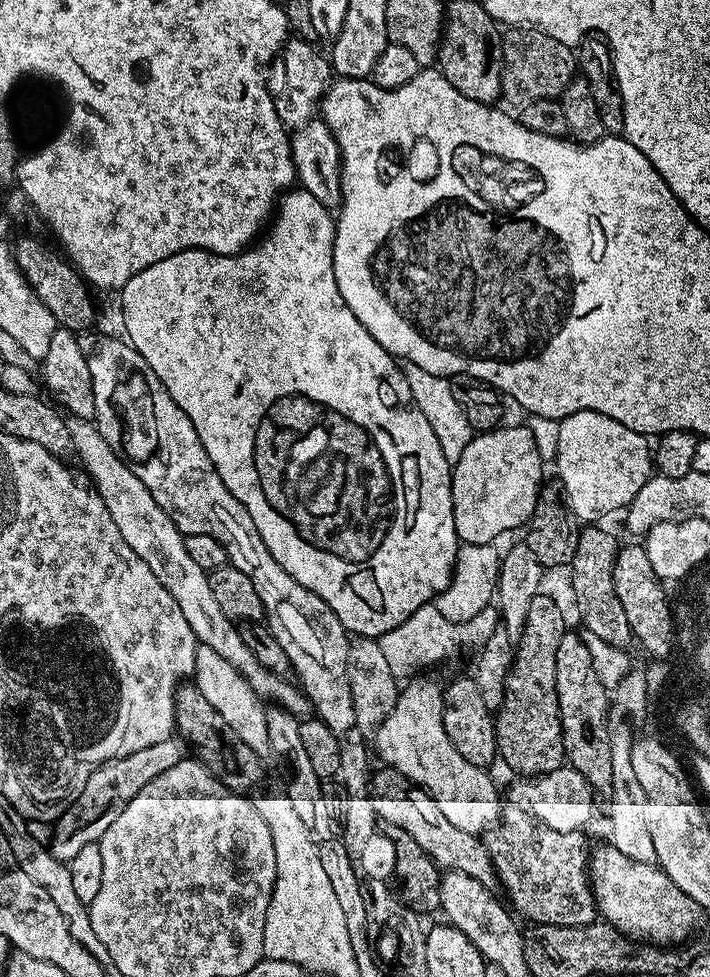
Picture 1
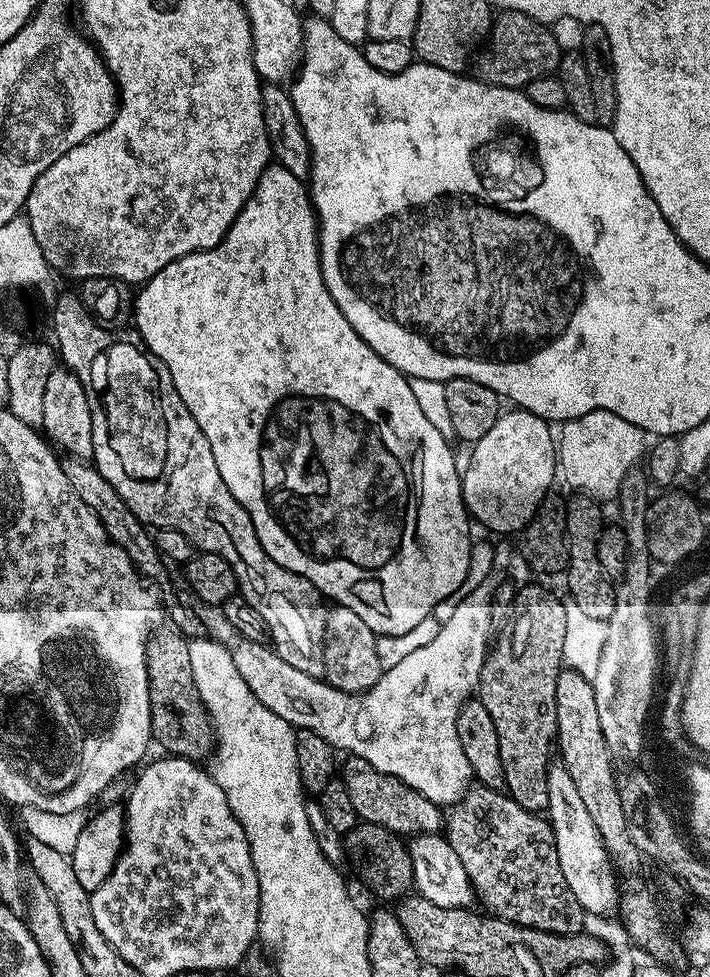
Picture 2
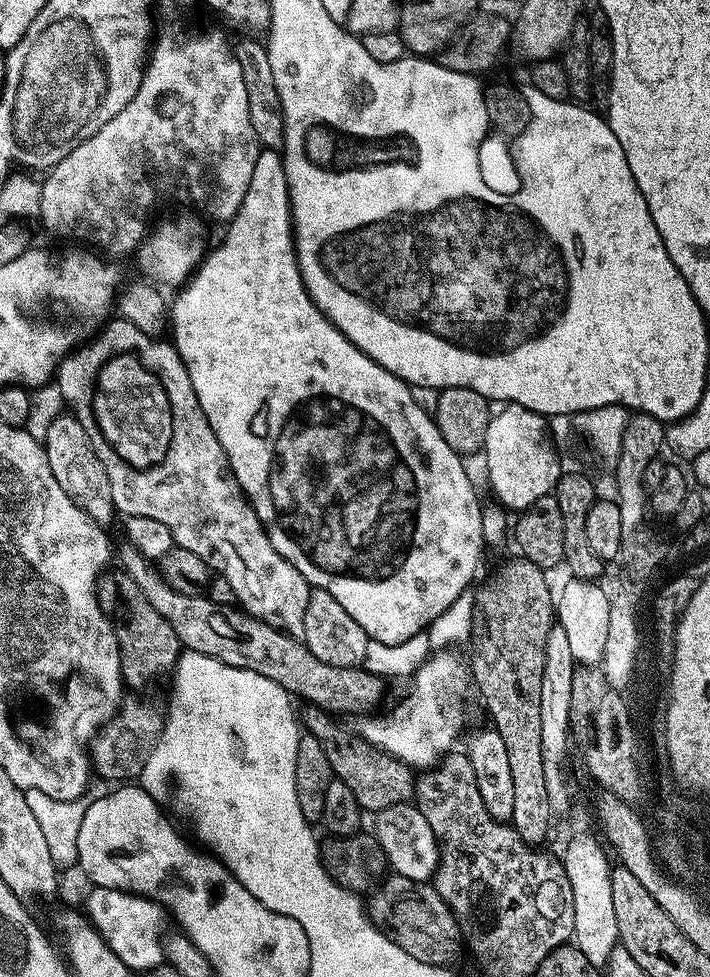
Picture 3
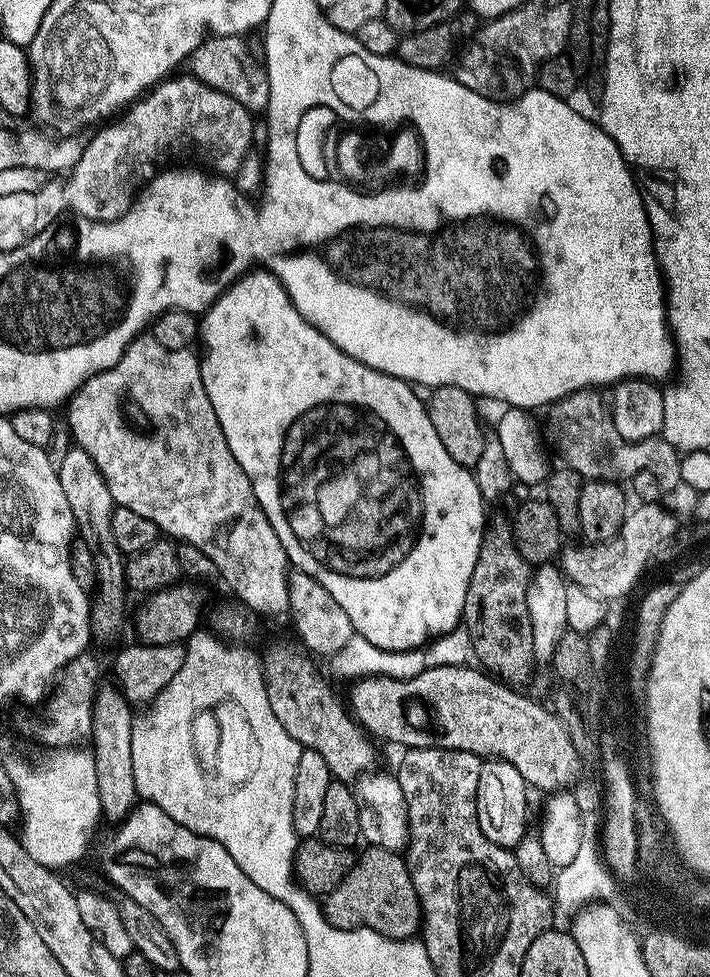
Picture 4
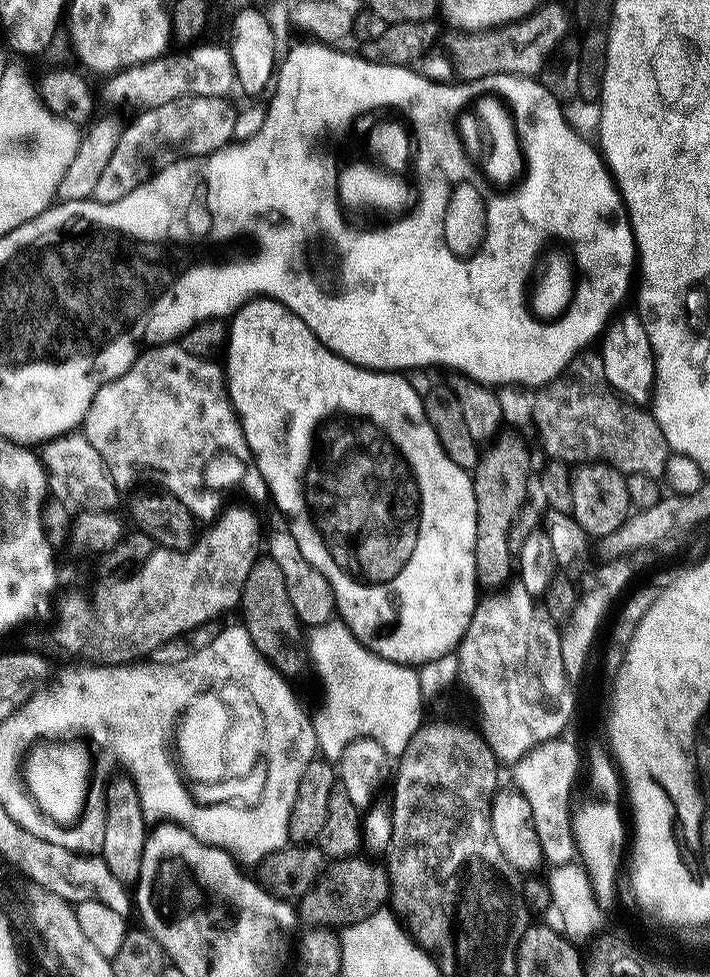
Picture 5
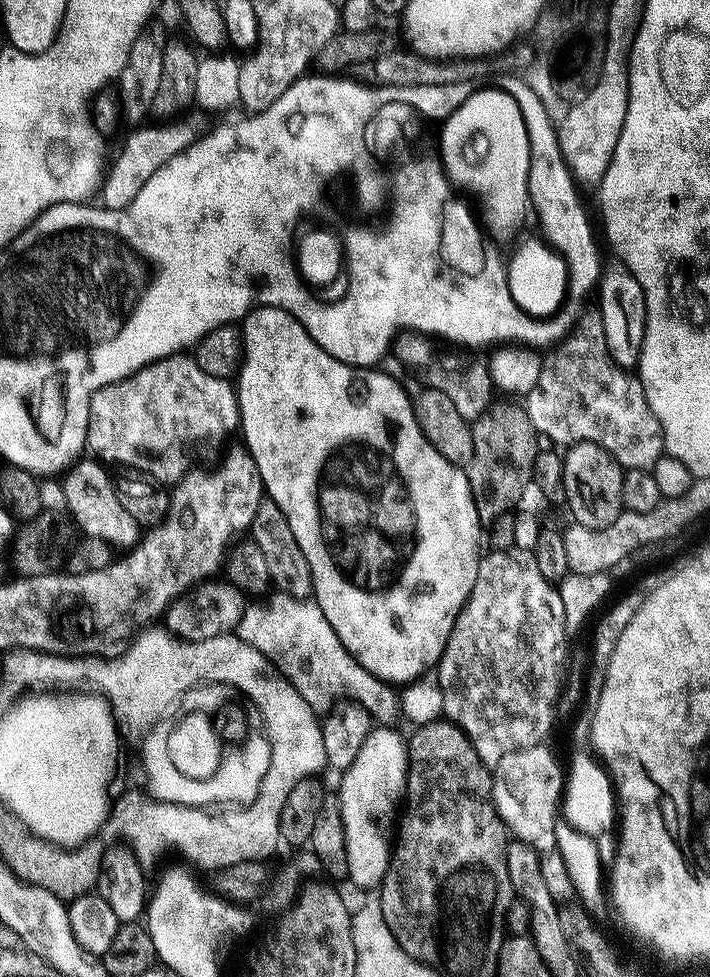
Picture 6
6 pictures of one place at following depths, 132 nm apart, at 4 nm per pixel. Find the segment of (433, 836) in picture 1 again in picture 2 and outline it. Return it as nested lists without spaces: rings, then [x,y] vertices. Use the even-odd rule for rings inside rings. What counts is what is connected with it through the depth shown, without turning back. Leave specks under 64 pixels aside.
[[[349,755],[348,761],[342,764],[342,779],[346,790],[350,790],[350,802],[354,806],[357,817],[365,824],[377,824],[386,830],[396,833],[401,838],[413,838],[421,834],[436,834],[442,828],[442,808],[441,805],[430,802],[422,794],[418,794],[418,790],[414,790],[410,786],[406,786],[406,782],[402,782],[393,776],[382,774],[378,770],[374,770],[374,766],[370,766],[370,762],[366,762],[366,758],[358,758]]]

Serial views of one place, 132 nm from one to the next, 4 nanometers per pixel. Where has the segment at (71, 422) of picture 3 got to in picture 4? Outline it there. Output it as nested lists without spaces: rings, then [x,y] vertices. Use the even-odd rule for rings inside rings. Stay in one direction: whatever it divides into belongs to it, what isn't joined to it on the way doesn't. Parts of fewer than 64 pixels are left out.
[[[72,446],[69,449],[63,459],[59,474],[62,490],[66,493],[66,502],[70,502],[70,510],[76,519],[76,531],[79,539],[85,540],[88,544],[88,549],[94,554],[94,562],[96,563],[96,578],[94,581],[96,596],[94,592],[90,600],[92,606],[92,634],[97,641],[112,640],[124,628],[124,611],[128,608],[130,589],[127,582],[124,581],[124,561],[126,556],[120,552],[111,529],[111,516],[114,505],[112,503],[112,495],[110,494],[110,486],[106,486],[106,478],[102,478],[94,458],[90,458],[90,454],[86,454],[86,450],[79,446]]]

